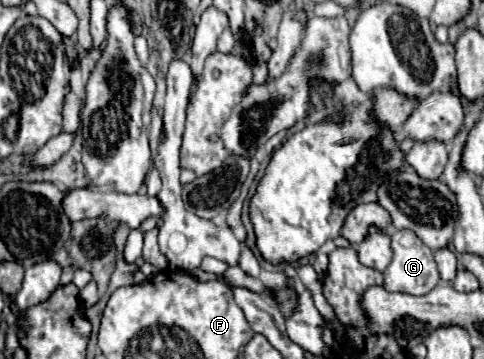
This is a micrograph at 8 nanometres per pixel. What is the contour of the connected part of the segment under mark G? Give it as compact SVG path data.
M392 228L390 244L392 244L392 262L384 272L384 288L388 292L406 292L412 296L422 296L440 284L440 274L436 270L432 250L412 230Z

